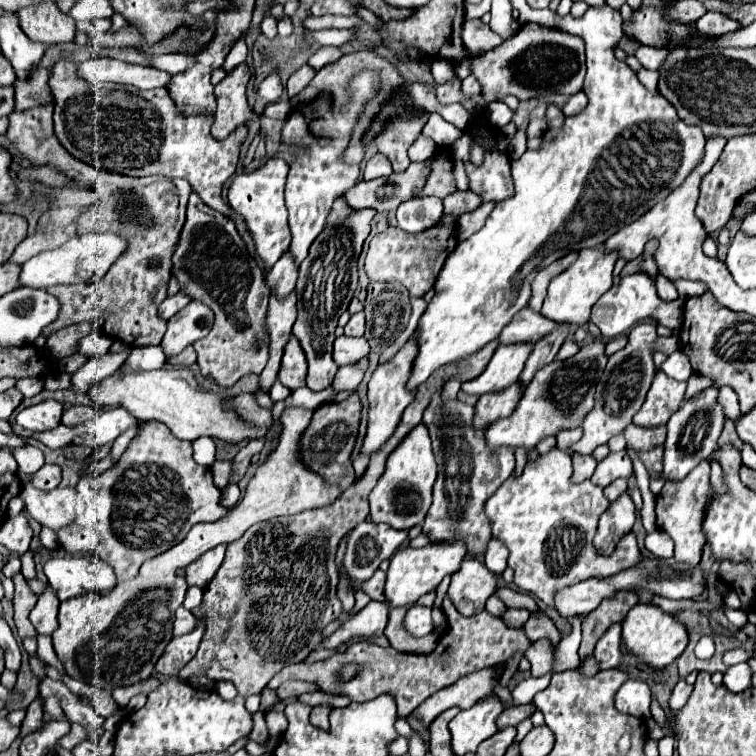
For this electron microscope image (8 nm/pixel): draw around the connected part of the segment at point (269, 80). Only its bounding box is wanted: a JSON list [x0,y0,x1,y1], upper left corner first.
[254,73,284,113]

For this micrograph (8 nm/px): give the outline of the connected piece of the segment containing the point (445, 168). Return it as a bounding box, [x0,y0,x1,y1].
[420,149,456,199]

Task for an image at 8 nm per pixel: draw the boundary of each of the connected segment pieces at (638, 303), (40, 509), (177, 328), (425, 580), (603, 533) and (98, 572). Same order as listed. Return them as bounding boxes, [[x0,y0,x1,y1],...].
[[592,273,682,339],[20,485,76,531],[160,301,214,357],[384,541,466,607],[594,493,636,553],[44,555,116,599]]

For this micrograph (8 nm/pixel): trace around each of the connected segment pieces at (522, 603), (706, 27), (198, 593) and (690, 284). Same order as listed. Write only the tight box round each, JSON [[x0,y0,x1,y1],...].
[[494,587,538,611],[696,11,740,35],[184,585,204,609],[672,279,706,299]]

